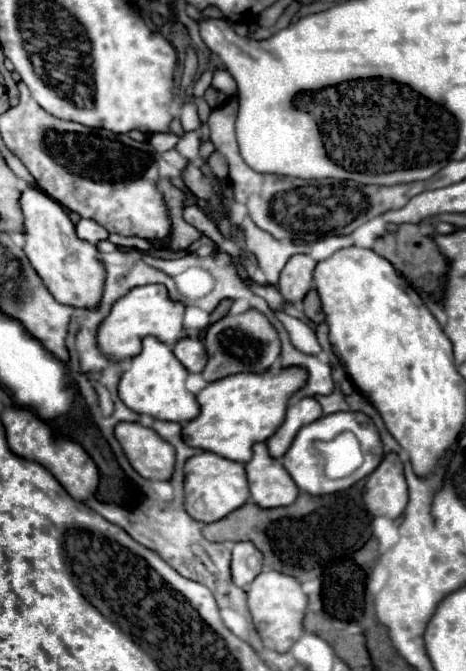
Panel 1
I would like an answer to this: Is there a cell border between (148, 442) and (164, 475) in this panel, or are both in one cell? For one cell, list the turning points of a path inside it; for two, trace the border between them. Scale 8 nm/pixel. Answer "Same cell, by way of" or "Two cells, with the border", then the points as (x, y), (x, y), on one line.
Same cell, by way of (155, 462), (165, 469)

